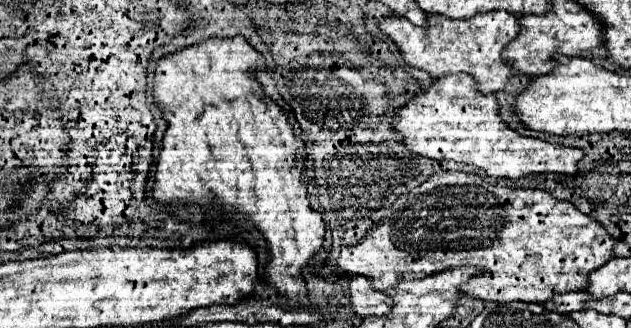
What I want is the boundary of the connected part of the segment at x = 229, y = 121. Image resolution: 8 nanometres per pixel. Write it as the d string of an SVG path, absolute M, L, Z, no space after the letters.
M242 36L210 38L210 42L186 46L182 52L178 50L158 60L152 96L168 120L168 128L162 138L152 196L160 204L198 208L214 206L246 216L268 242L270 260L264 268L266 284L286 300L286 306L296 308L310 304L302 270L308 266L310 258L322 250L326 224L320 212L312 210L308 202L306 182L302 180L306 170L304 158L296 160L296 152L304 148L304 142L294 134L286 112L264 94L262 84L254 76L258 70L264 70L264 66L264 56L258 54Z

